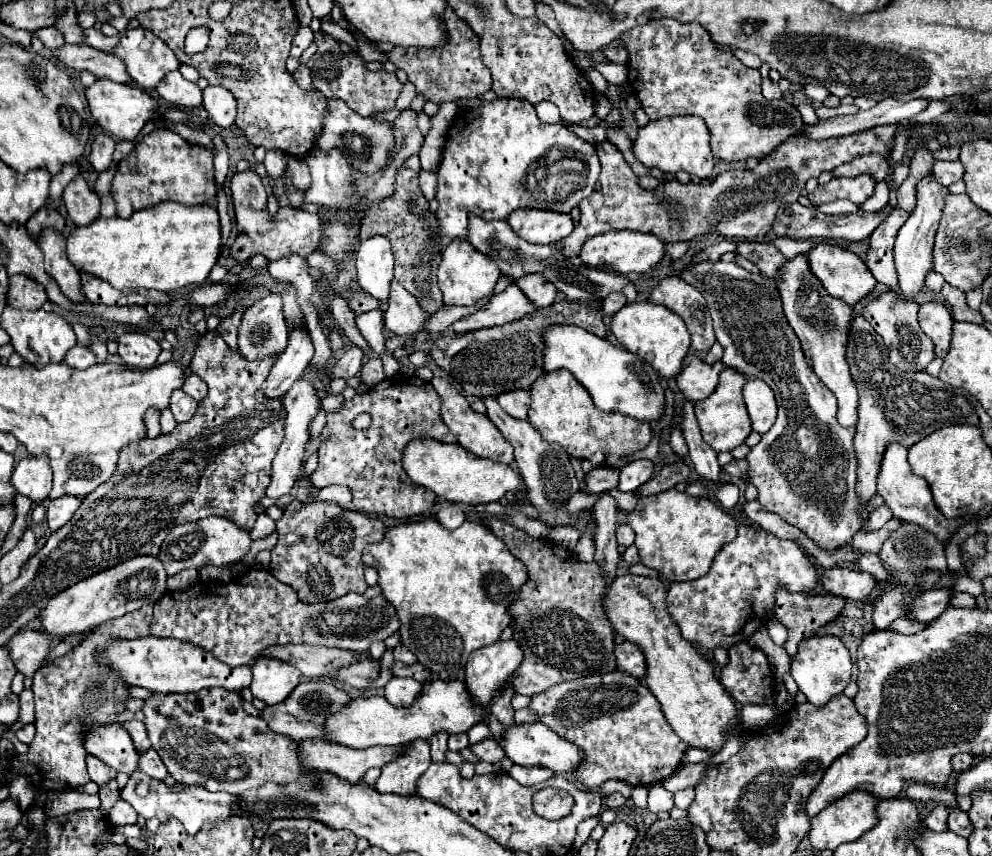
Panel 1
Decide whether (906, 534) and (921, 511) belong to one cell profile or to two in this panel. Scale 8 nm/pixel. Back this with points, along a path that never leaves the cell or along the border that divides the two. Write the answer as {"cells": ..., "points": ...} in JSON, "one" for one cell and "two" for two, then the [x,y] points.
{"cells":"two","points":[[898,520],[919,524],[921,527],[923,527],[923,529],[935,532],[935,535],[938,535],[938,538],[940,540],[947,541]]}

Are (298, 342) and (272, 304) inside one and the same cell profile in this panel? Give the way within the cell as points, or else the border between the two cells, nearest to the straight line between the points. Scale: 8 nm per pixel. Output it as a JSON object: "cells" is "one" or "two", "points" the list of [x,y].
{"cells":"two","points":[[276,358],[281,353],[283,353],[283,351],[287,348],[290,330]]}

